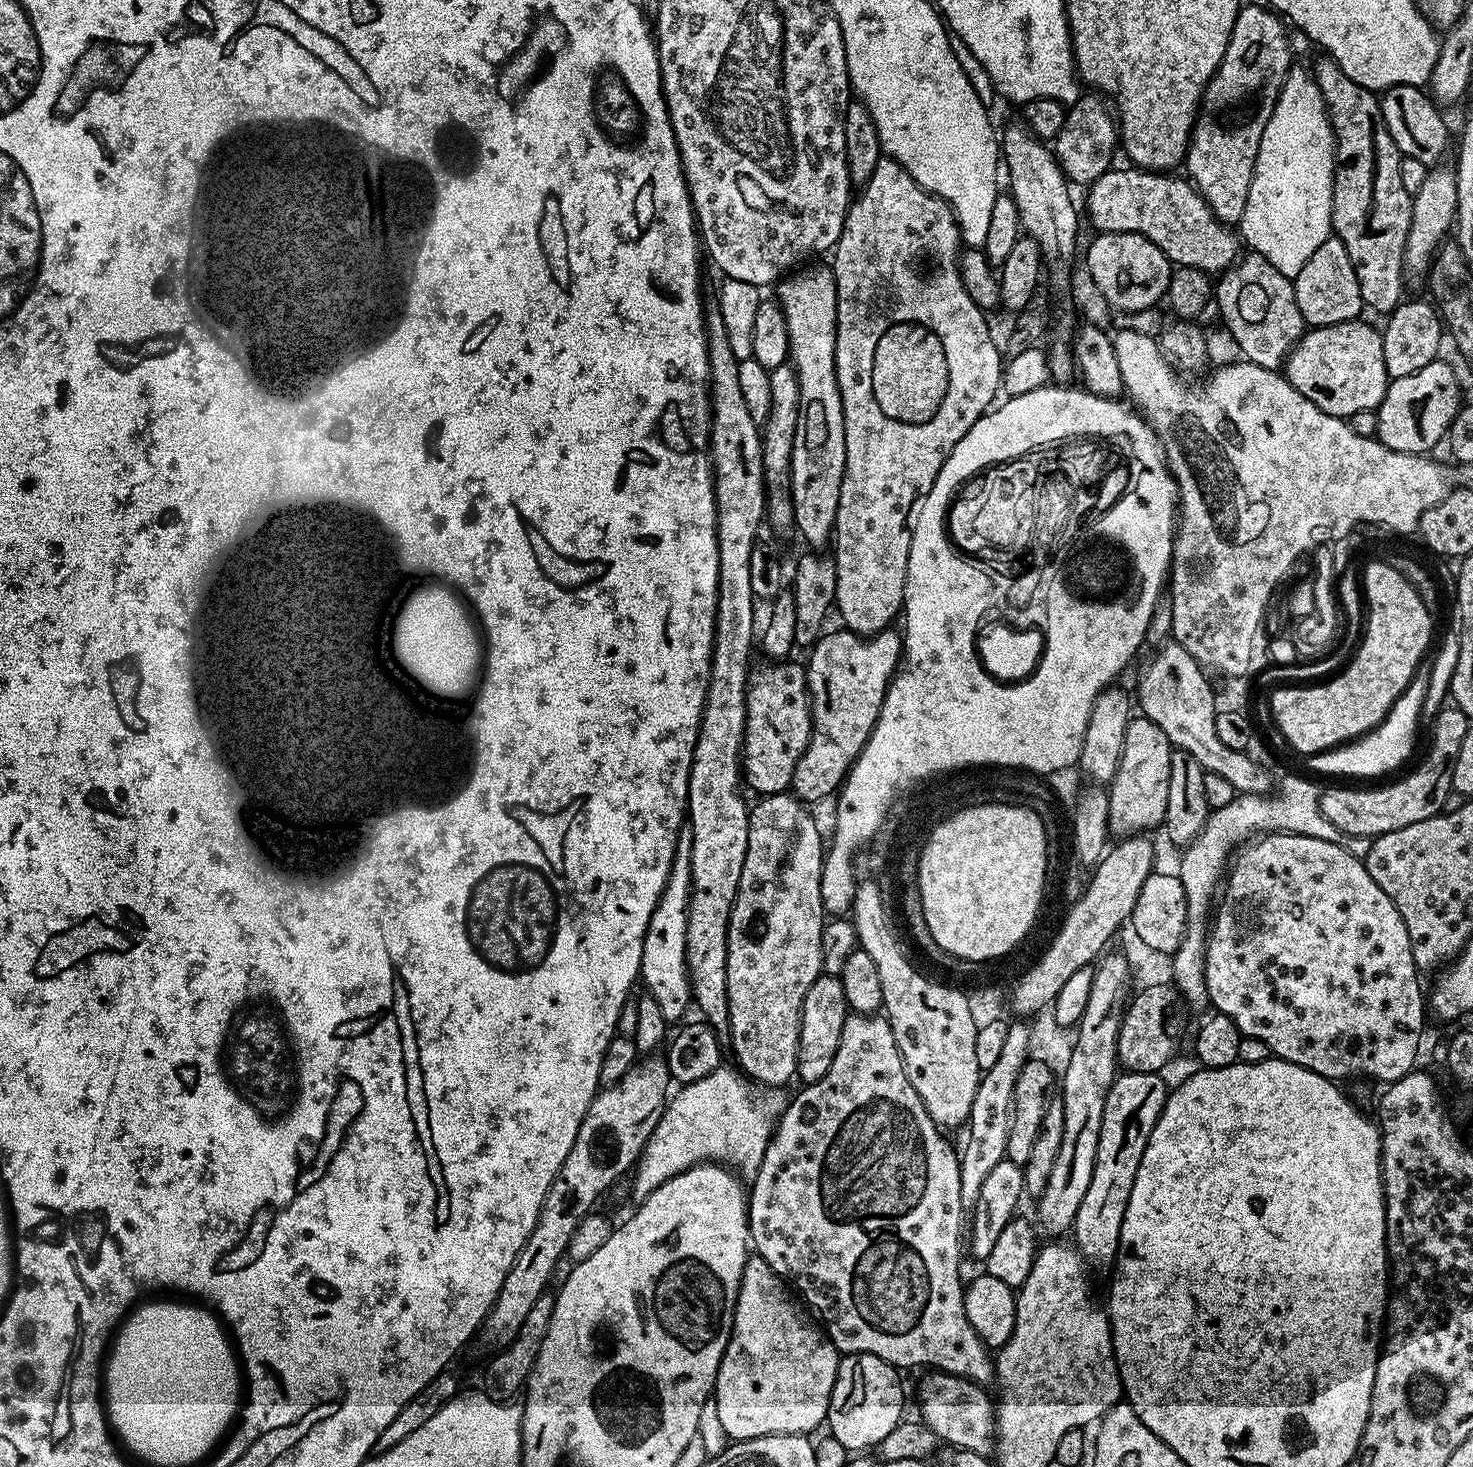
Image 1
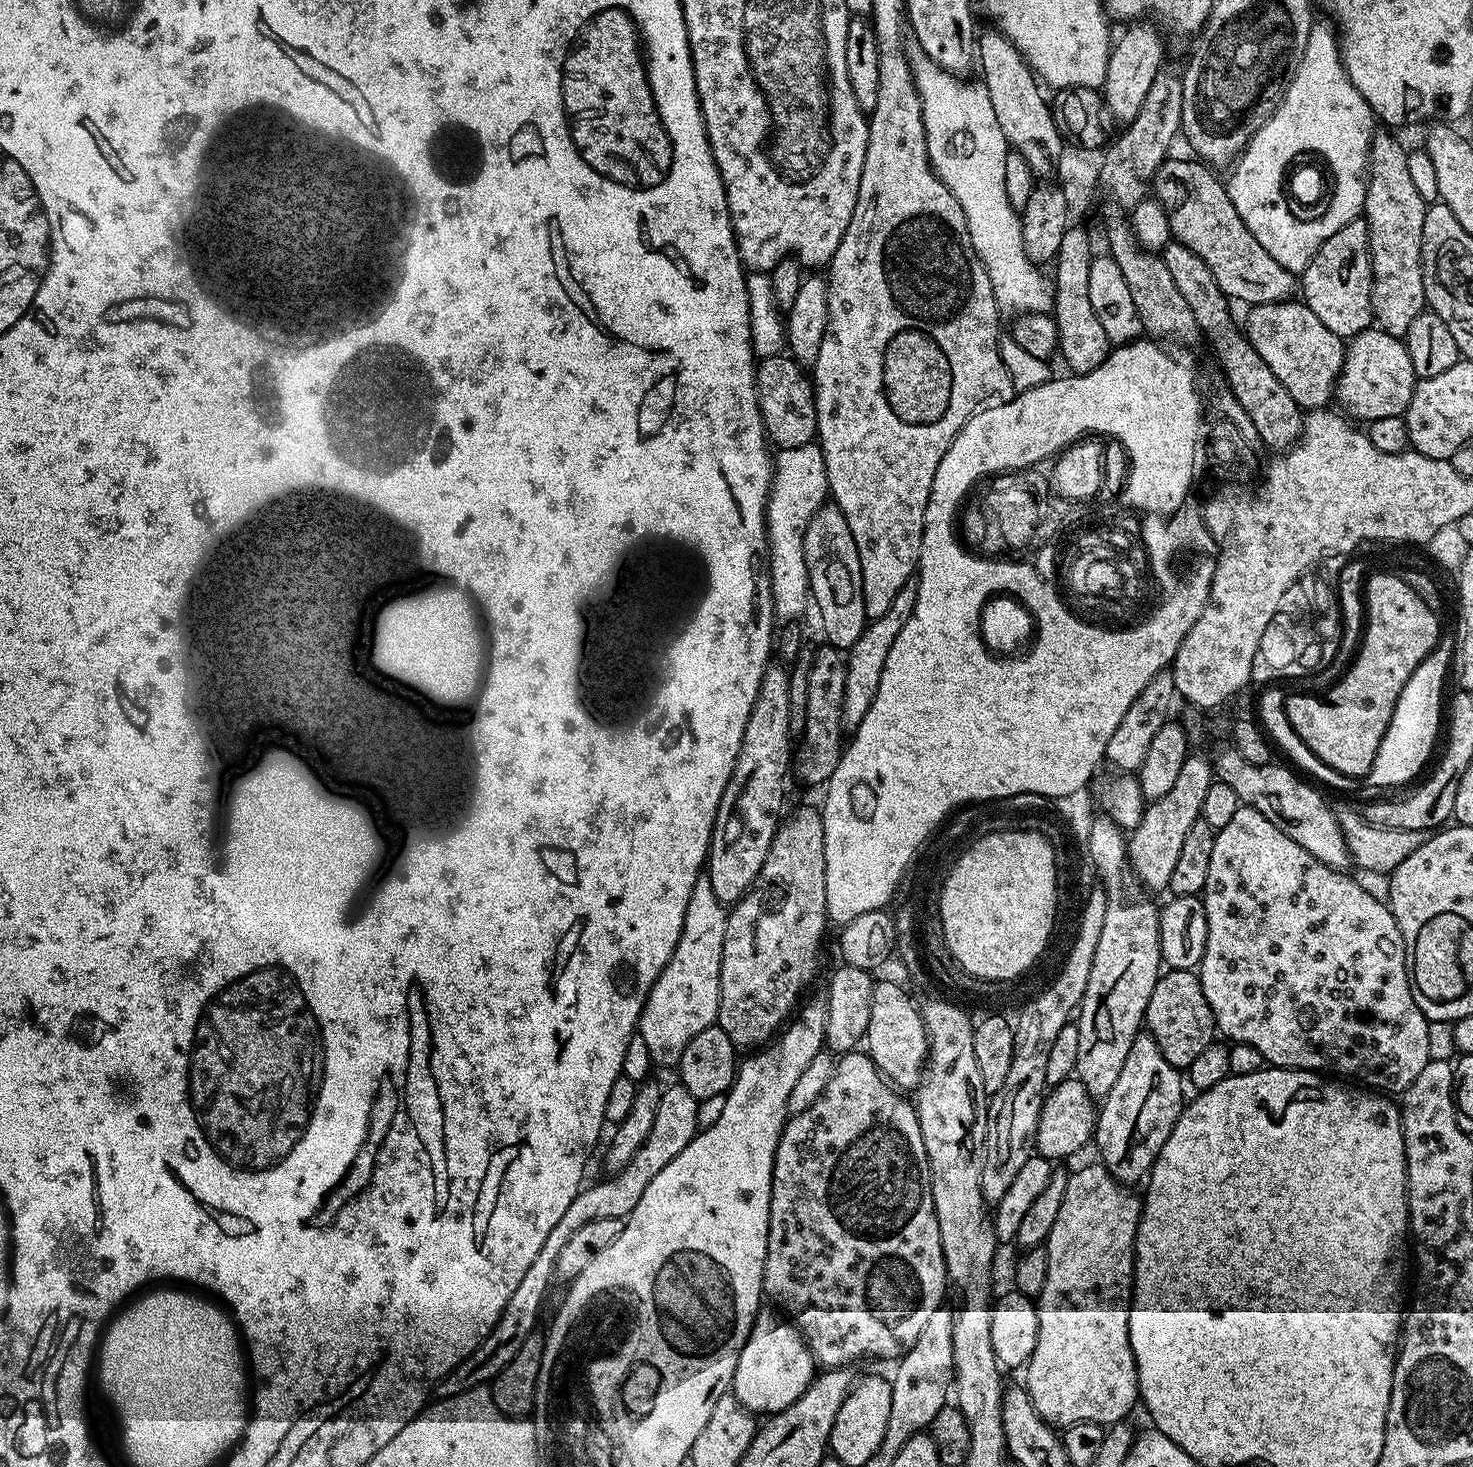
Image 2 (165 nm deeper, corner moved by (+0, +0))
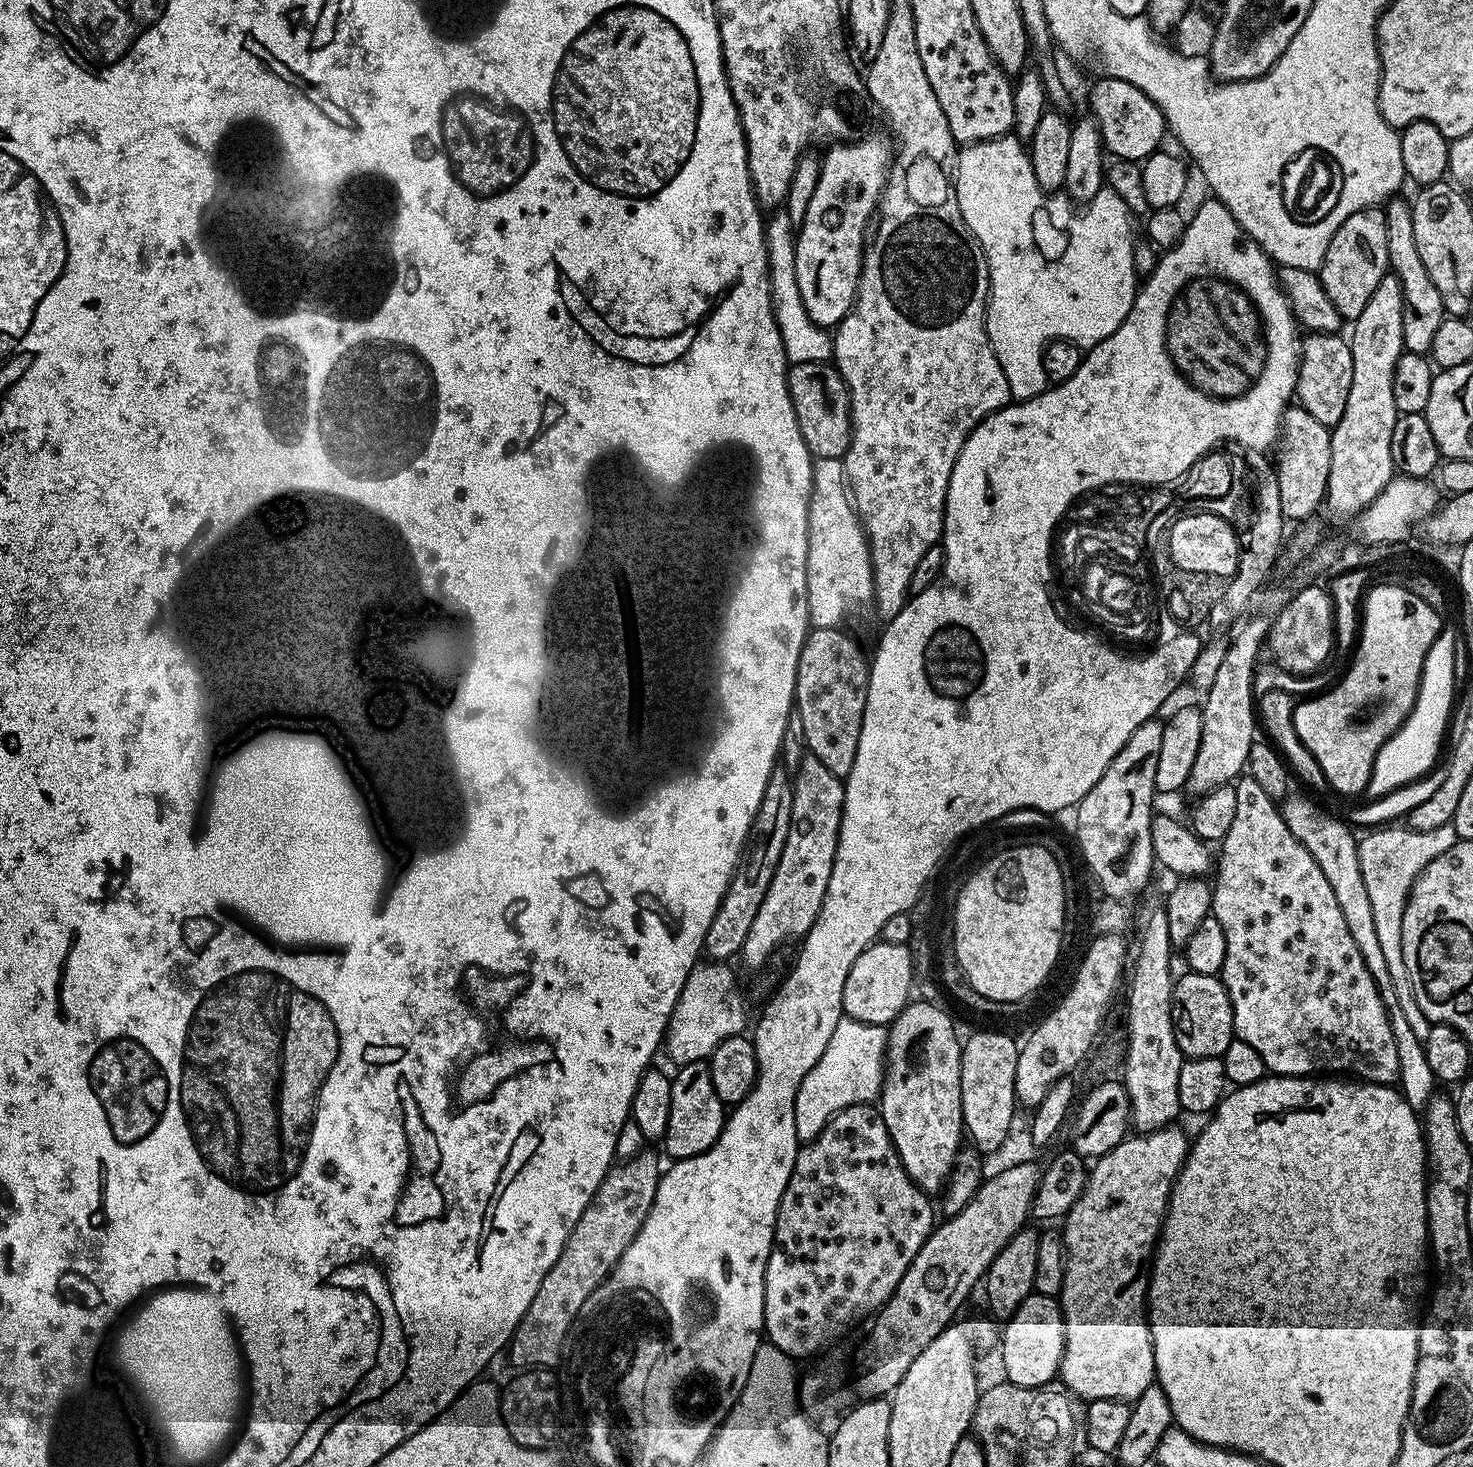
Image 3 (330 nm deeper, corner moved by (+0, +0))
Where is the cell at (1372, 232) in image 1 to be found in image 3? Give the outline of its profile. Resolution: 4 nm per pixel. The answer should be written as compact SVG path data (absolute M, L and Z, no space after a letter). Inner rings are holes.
M1392 198L1383 209L1386 224L1386 250L1388 251L1388 267L1391 275L1398 278L1404 295L1404 317L1402 318L1402 338L1404 347L1410 352L1427 353L1434 342L1434 334L1438 326L1446 319L1442 294L1438 294L1438 286L1430 278L1426 266L1422 266L1422 258L1418 254L1418 245L1414 242L1414 222L1412 206L1406 199Z

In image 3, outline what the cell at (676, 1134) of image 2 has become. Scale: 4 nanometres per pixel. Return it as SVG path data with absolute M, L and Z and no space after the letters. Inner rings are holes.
M703 1060L685 1064L675 1069L670 1086L670 1123L662 1141L663 1155L673 1161L694 1158L710 1146L722 1134L726 1119L726 1105L720 1100L711 1078L709 1065Z

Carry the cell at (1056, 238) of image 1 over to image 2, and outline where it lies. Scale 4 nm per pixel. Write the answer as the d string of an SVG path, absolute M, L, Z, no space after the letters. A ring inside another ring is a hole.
M999 30L979 33L978 36L978 68L984 71L982 82L986 86L986 94L990 94L990 106L994 106L994 118L998 118L998 126L1002 126L1002 134L1006 138L1009 149L1022 154L1030 166L1030 170L1038 178L1048 178L1055 173L1059 155L1066 145L1066 141L1056 129L1056 123L1052 117L1049 101L1044 101L1040 93L1041 81L1031 65L1024 59L1022 53L1011 41Z

